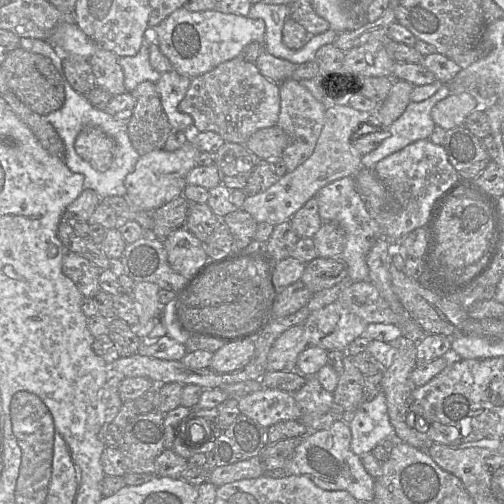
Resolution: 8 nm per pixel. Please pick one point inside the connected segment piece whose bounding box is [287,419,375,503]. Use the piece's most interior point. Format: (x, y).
(325, 456)

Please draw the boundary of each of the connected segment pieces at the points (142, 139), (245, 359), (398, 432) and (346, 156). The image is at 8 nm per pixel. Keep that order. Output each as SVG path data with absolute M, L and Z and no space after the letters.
M142 82L131 94L135 98L135 107L127 127L132 146L140 156L164 149L172 128L156 84Z
M255 338L225 342L213 354L210 368L218 373L230 373L247 365L255 352Z
M400 336L389 344L392 347L392 358L390 366L383 370L382 390L386 396L388 415L395 431L396 440L428 451L431 442L425 438L427 433L420 433L406 424L407 410L413 403L412 392L415 387L411 381L411 373L416 367L417 342L406 336Z
M335 105L326 110L324 126L312 155L295 170L287 172L264 192L247 196L242 209L257 223L269 222L274 226L290 221L292 216L327 184L347 176L354 176L361 166L361 157L353 150L351 138L364 123L369 113L349 105Z

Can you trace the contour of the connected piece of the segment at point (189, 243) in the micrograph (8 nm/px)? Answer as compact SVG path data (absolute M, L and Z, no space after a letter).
M185 227L173 231L163 240L168 262L173 270L187 280L209 262L205 245Z

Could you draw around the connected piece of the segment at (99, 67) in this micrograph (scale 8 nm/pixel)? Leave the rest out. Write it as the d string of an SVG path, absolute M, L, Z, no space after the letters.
M97 47L88 62L95 76L96 86L109 92L112 96L126 92L123 69L116 54Z

